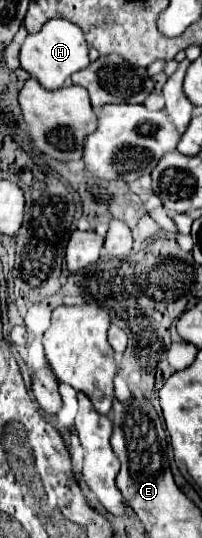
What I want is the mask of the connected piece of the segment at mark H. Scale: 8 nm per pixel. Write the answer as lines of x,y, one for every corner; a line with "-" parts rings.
57,17
47,21
39,33
27,35
21,47
21,67
29,75
37,77
37,81
51,91
67,85
71,75
81,71
87,65
89,65
89,43
85,41
81,27
77,27
75,23
69,23
67,19

